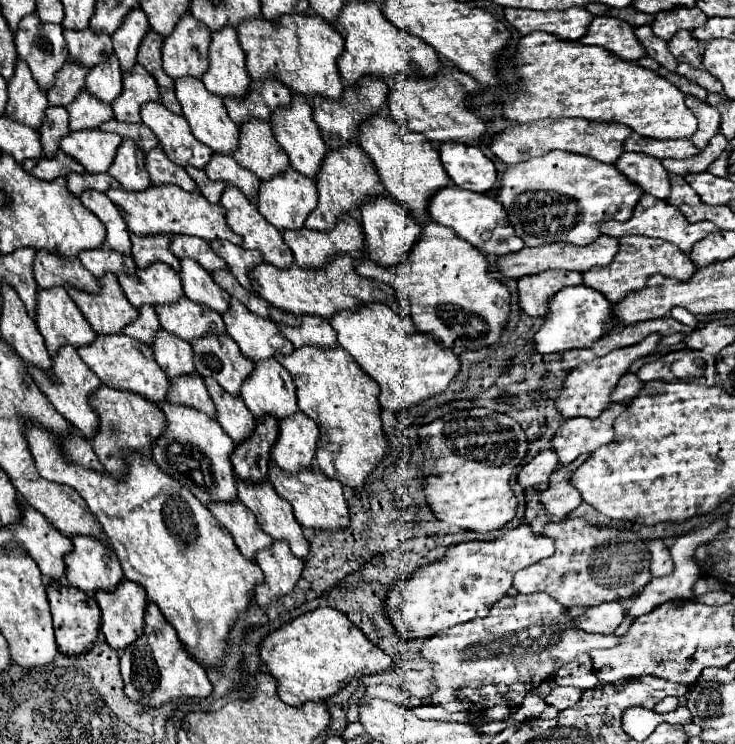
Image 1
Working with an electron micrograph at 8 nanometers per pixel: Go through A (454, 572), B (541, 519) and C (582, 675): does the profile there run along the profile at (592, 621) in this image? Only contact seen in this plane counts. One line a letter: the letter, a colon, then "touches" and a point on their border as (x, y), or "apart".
A: apart
B: apart
C: apart

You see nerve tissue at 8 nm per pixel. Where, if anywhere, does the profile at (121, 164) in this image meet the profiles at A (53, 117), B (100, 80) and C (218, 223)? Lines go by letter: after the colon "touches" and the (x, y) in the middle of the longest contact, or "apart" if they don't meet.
A: apart
B: apart
C: touches (134, 190)

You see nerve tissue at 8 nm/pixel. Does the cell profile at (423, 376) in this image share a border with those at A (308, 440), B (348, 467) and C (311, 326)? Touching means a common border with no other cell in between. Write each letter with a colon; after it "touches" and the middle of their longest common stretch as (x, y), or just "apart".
A: apart
B: touches (365, 373)
C: touches (335, 331)

